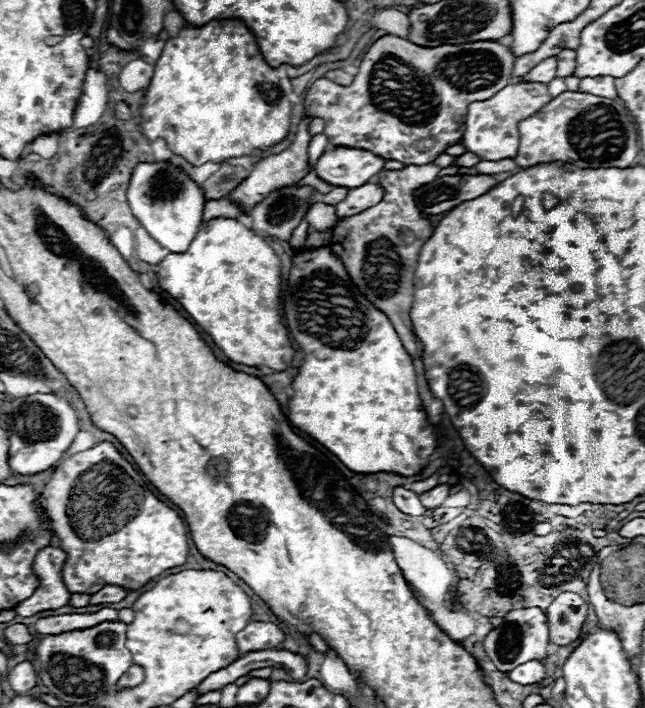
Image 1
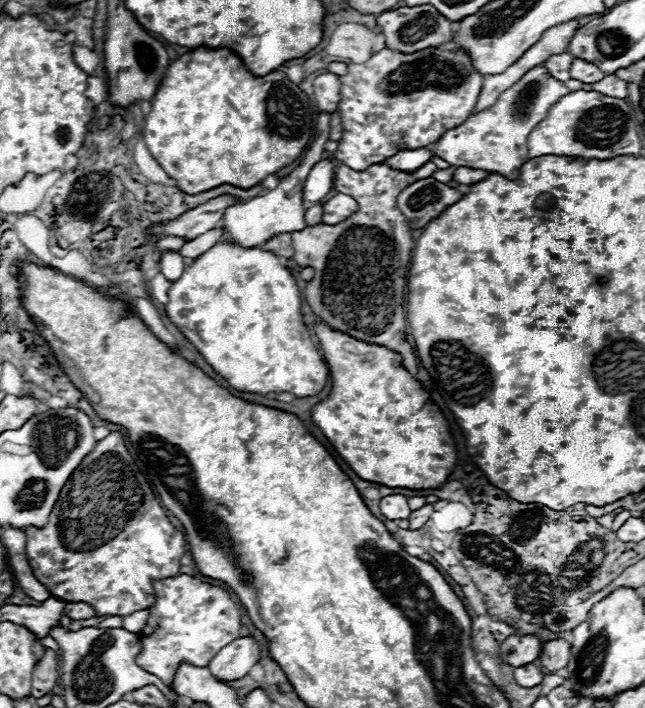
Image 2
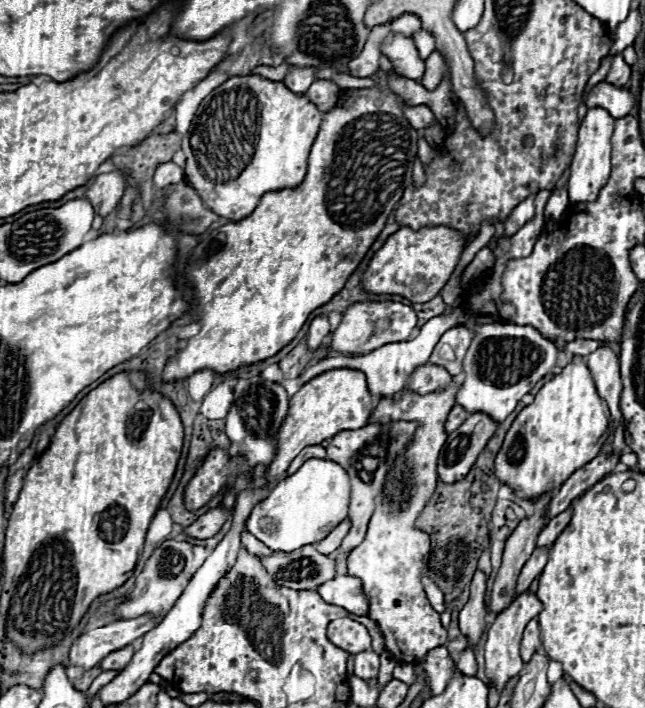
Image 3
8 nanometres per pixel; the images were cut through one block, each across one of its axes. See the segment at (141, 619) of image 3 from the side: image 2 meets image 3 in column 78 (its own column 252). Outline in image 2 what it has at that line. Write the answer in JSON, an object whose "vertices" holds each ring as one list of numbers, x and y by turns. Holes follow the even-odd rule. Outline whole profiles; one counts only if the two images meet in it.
{"vertices":[[244,636,244,638,236,638,234,642,230,642,228,646,224,646,208,664,208,670,224,680,236,680,242,678,250,672,250,668,254,664,258,664,260,660,260,646,252,636]]}

